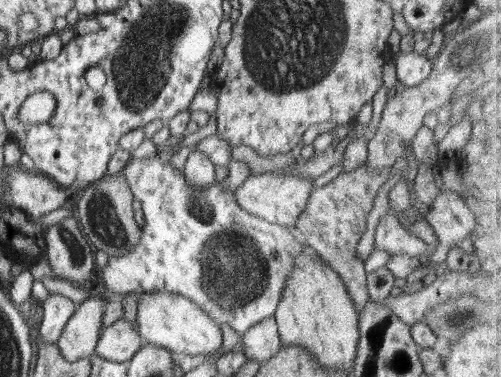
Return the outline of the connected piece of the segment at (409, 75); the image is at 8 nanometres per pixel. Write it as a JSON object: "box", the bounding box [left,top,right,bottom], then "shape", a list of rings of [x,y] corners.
{"box":[395,51,434,88],"shape":[[[399,51],[395,59],[398,82],[405,88],[418,86],[430,76],[434,60],[415,52]]]}

